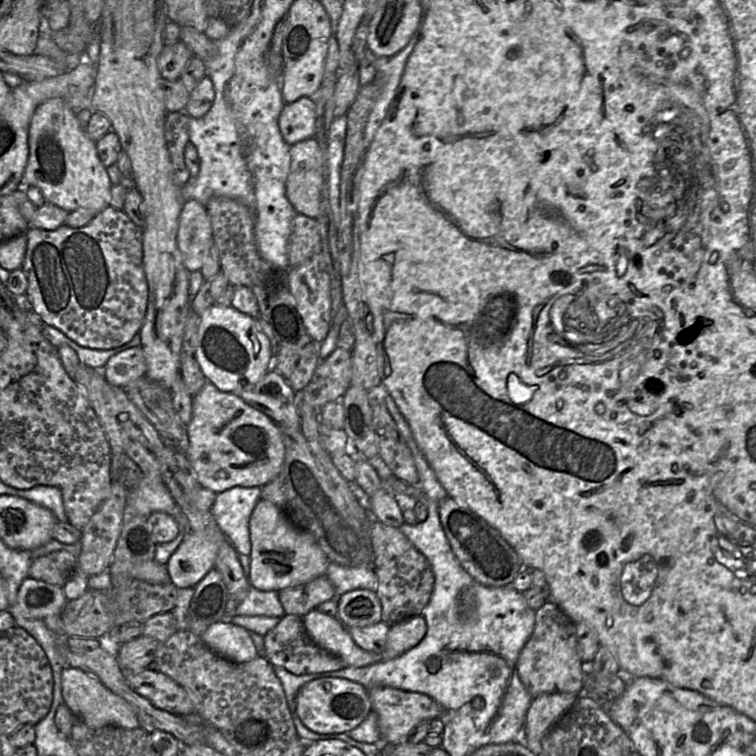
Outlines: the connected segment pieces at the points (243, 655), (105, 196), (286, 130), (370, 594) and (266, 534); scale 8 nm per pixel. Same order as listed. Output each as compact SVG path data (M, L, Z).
M218 621L201 635L202 642L218 655L235 663L244 663L257 657L249 632L230 622Z
M51 98L35 110L28 131L29 154L19 190L37 187L46 203L68 212L80 208L99 213L110 206L112 183L101 163L96 143L86 134L74 113L63 99Z
M301 97L292 103L285 104L280 113L278 125L284 141L289 146L315 138L316 105L312 98Z
M355 589L335 600L337 617L346 628L365 627L381 621L382 607L375 591Z
M260 498L249 520L251 541L249 583L261 591L280 591L326 575L329 559L307 532L297 528L272 502Z

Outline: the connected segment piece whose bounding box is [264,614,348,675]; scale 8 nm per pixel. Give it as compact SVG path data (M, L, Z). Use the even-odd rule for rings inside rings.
M285 614L264 636L266 659L272 666L282 667L294 675L330 672L348 667L338 656L318 646L309 636L302 617Z

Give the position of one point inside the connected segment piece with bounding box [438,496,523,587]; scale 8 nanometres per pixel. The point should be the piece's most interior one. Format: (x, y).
(482, 551)

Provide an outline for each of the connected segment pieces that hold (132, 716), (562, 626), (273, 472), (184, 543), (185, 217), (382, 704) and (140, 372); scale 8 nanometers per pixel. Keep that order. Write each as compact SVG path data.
M65 667L61 675L63 703L72 714L81 719L89 728L118 726L124 729L139 727L139 721L131 706L121 697L107 689L97 677L72 667Z
M547 601L535 611L534 630L519 654L517 671L533 698L555 692L584 694L584 673L578 653L576 624L554 602Z
M207 382L192 397L192 417L186 426L186 433L189 446L185 456L195 472L198 484L215 493L234 486L262 487L272 481L282 469L285 446L280 426L240 396L220 391L211 382Z
M188 530L165 564L177 588L195 587L215 567L218 546L206 535Z
M196 200L185 202L179 217L177 246L188 272L199 271L213 244L209 214Z
M374 687L368 690L372 710L378 715L380 740L384 744L397 744L423 720L439 719L446 710L433 698L391 687Z
M141 346L132 347L109 358L103 376L111 385L125 388L146 375L146 362Z

